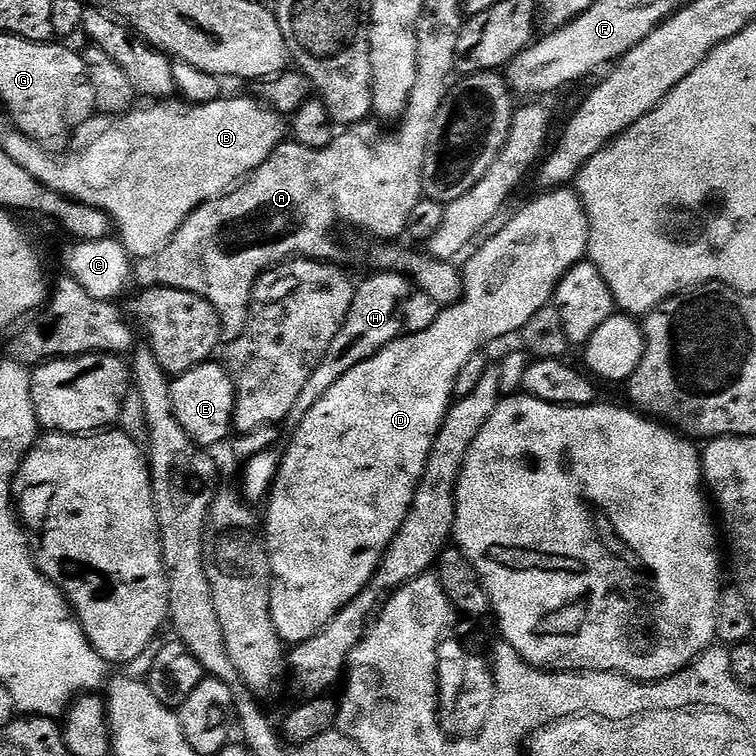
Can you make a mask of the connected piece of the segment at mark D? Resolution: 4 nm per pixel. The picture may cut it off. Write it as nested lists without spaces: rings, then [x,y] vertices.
[[[568,186],[548,190],[540,195],[544,196],[530,201],[521,212],[514,213],[505,222],[504,228],[497,227],[495,229],[497,232],[493,231],[487,237],[489,240],[484,245],[481,243],[475,249],[477,252],[465,264],[462,264],[464,274],[464,298],[462,300],[459,300],[454,306],[443,309],[434,322],[434,326],[430,326],[430,330],[401,335],[399,338],[391,340],[381,352],[376,353],[366,362],[354,366],[354,370],[350,370],[342,378],[338,378],[338,382],[334,382],[334,386],[330,386],[330,390],[326,390],[326,394],[322,394],[318,406],[314,406],[314,410],[310,410],[310,414],[306,414],[306,418],[300,424],[295,425],[293,432],[296,433],[293,434],[288,449],[283,449],[280,473],[276,475],[276,482],[266,500],[268,521],[265,519],[262,524],[264,543],[268,545],[268,565],[272,567],[272,617],[280,639],[284,641],[285,645],[295,646],[317,636],[332,621],[334,614],[338,614],[338,610],[346,607],[364,589],[366,582],[370,582],[370,578],[376,572],[376,567],[380,564],[380,559],[390,546],[390,542],[398,534],[398,530],[414,502],[416,487],[420,485],[420,479],[426,470],[426,462],[434,438],[438,434],[449,408],[454,403],[452,391],[454,390],[454,382],[458,378],[458,370],[462,370],[462,366],[466,366],[466,362],[470,362],[470,358],[481,355],[487,344],[492,344],[495,340],[502,339],[503,336],[515,337],[519,334],[526,326],[526,322],[530,322],[530,318],[534,318],[534,314],[538,314],[538,310],[549,307],[553,303],[552,295],[555,292],[554,306],[562,318],[562,326],[566,329],[568,343],[572,346],[587,344],[589,338],[594,334],[594,330],[598,330],[598,326],[602,326],[602,322],[606,322],[606,318],[610,318],[617,311],[614,298],[610,294],[610,286],[606,286],[606,278],[602,278],[600,271],[591,262],[576,264],[580,259],[583,261],[588,255],[588,215],[584,212],[580,197]]]

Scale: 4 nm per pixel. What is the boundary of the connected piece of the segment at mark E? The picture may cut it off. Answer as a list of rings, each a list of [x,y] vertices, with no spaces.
[[[216,363],[200,364],[172,380],[174,414],[178,422],[182,422],[182,430],[186,430],[193,442],[205,450],[215,449],[215,444],[224,439],[227,441],[234,432],[232,415],[236,409],[236,387],[227,367]]]

